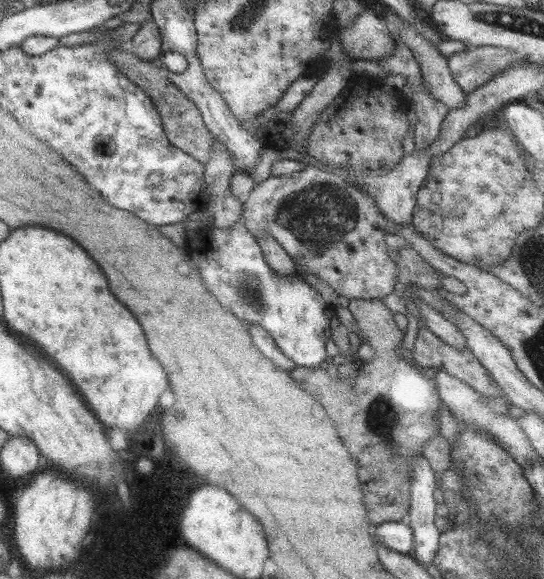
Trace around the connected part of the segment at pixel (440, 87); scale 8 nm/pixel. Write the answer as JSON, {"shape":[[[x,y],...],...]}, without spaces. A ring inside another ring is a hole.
{"shape":[[[406,21],[401,23],[398,34],[420,64],[423,83],[429,93],[449,110],[462,109],[466,105],[467,94],[455,82],[447,64],[447,57],[444,57],[437,47],[432,47],[414,26]]]}

